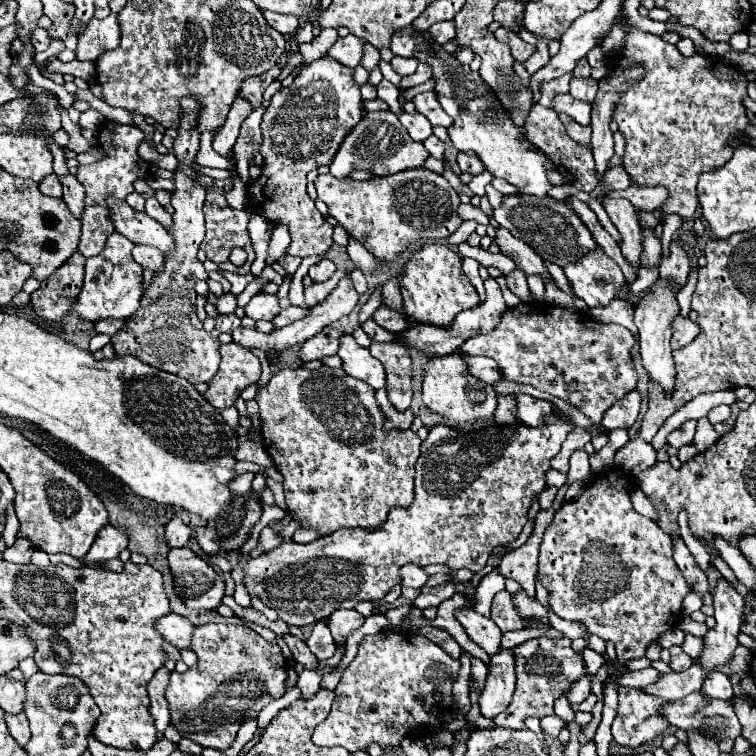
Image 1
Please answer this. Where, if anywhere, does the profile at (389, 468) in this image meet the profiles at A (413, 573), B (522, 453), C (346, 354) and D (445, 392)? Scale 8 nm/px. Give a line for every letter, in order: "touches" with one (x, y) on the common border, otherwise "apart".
A: apart
B: touches (391, 508)
C: touches (357, 379)
D: apart

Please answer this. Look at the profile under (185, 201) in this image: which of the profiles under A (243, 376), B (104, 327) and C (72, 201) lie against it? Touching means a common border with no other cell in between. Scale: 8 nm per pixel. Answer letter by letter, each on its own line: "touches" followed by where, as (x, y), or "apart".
A: touches (218, 364)
B: touches (120, 329)
C: apart

